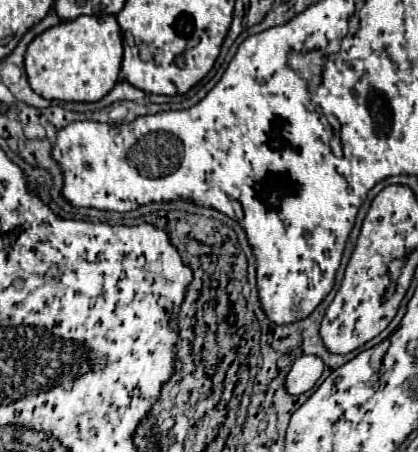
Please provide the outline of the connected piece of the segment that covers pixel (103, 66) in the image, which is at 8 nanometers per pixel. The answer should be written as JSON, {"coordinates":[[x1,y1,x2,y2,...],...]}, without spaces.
{"coordinates":[[79,16,39,34,25,52,24,70,31,88,47,100,97,102,119,82,121,60,123,40,115,16]]}

